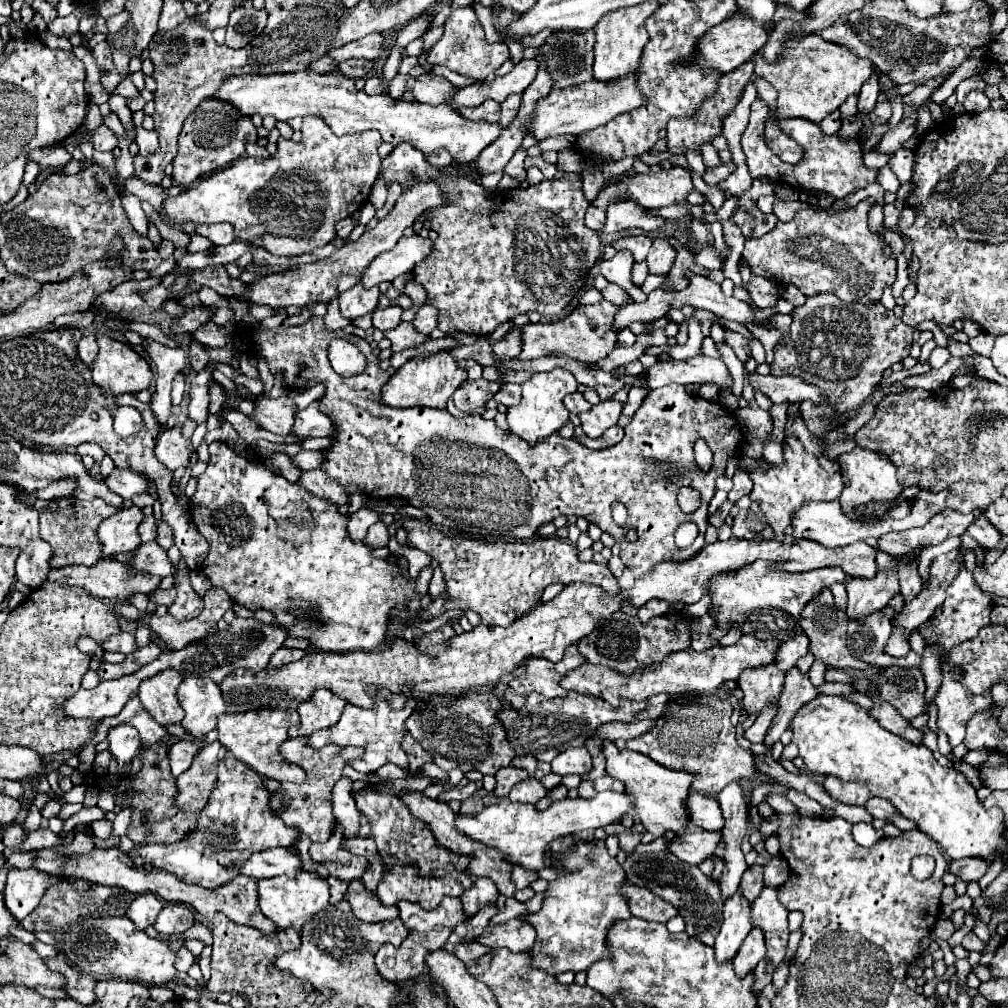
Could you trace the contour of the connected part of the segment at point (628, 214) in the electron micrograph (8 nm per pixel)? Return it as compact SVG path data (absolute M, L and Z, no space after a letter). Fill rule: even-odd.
M624 200L620 204L612 204L606 212L606 226L602 234L620 232L626 228L640 228L640 230L658 230L662 228L666 218L658 214L650 214L644 206L634 200Z

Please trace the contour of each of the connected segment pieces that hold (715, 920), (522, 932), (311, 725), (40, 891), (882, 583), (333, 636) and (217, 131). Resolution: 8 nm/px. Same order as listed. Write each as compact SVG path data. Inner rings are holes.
M672 852L630 854L624 862L624 870L632 884L640 888L648 888L650 892L658 894L662 900L678 908L680 916L686 922L686 934L690 934L692 938L708 946L714 946L714 940L722 926L722 894L716 880L702 874L698 866L682 862Z
M526 912L504 924L490 928L490 932L484 932L476 940L490 948L510 948L514 952L526 952L534 944L536 932L534 926L528 922L528 912Z
M316 690L312 700L298 706L300 726L290 728L290 736L310 736L318 730L334 726L346 704L348 702L342 696L336 696L330 690Z
M36 868L30 870L10 870L8 872L8 886L4 890L6 906L14 914L14 918L26 918L42 900L44 892L50 886L62 884L62 876L56 878L52 874L44 874Z
M898 558L888 570L880 570L874 578L850 578L848 592L848 618L864 618L872 612L886 608L888 600L900 592L898 584Z
M212 442L208 468L198 478L198 490L190 498L192 520L210 544L202 572L212 586L224 588L236 604L246 606L248 610L270 610L276 624L286 626L292 638L310 640L312 648L326 652L382 650L386 648L386 632L392 612L410 600L422 600L428 594L434 570L432 566L426 566L416 578L406 578L398 562L374 558L372 546L350 538L346 530L348 516L340 514L336 504L324 500L324 510L310 510L310 500L322 502L300 484L278 478L276 472L264 466L260 454L240 454L226 442ZM282 490L292 494L286 498L286 506L282 506Z
M204 100L202 104L198 104L194 114L190 114L190 118L186 118L184 122L184 128L178 140L178 154L172 162L174 164L172 176L180 186L186 188L194 180L202 178L204 174L212 174L216 170L226 168L236 158L244 158L246 144L250 142L252 144L258 142L256 126L252 124L250 118L238 118L238 112L230 110L230 106L226 106L224 102Z

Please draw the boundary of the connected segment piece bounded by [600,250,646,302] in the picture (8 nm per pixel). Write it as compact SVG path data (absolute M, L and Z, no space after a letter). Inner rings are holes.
M620 250L620 252L616 252L614 258L600 262L600 274L608 282L614 282L614 284L622 286L626 292L630 292L634 302L644 302L646 294L640 288L636 288L632 284L632 278L630 278L632 264L634 264L634 256L630 256L628 250Z

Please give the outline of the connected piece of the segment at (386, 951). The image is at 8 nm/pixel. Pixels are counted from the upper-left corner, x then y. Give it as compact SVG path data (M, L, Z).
M446 896L440 902L440 906L430 912L426 912L416 902L398 902L398 910L400 910L402 922L406 922L406 926L410 928L410 938L406 938L406 942L402 942L402 946L398 950L392 946L382 946L382 950L378 950L378 954L376 954L378 970L380 970L382 978L386 978L390 982L404 982L404 980L420 978L426 972L426 960L424 960L426 954L440 950L442 944L452 934L454 926L468 920L466 914L462 912L460 898L450 898L450 896Z

